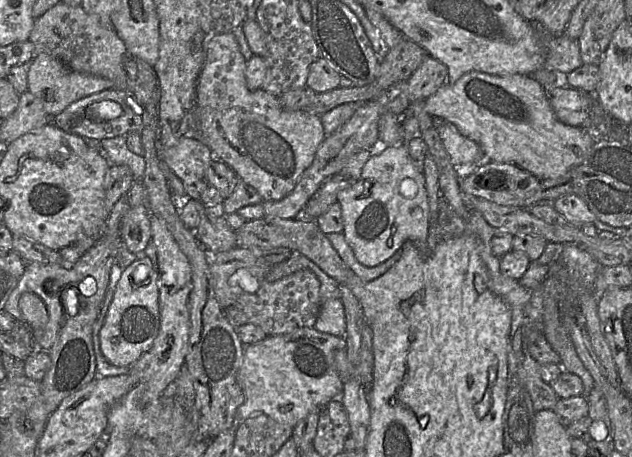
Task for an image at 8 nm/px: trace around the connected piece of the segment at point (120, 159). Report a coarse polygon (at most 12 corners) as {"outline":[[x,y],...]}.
{"outline":[[125,136],[98,145],[111,164],[128,166],[143,178],[145,159],[128,149]]}

